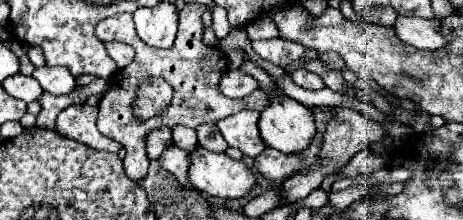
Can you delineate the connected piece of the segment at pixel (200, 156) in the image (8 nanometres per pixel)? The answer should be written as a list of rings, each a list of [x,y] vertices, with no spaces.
[[[196,145],[196,149],[190,151],[188,157],[190,157],[190,169],[188,169],[190,183],[198,191],[204,191],[212,197],[236,199],[236,197],[246,195],[252,189],[252,185],[256,183],[256,177],[248,171],[248,167],[242,161],[236,161],[236,159],[228,157],[226,153],[214,153],[214,151],[210,151],[202,145]]]

